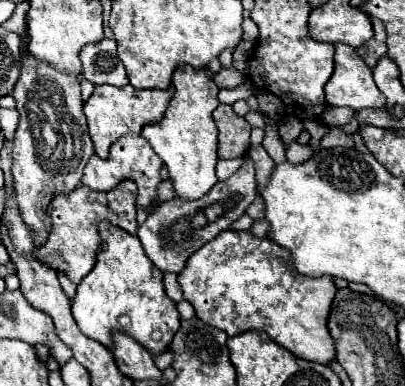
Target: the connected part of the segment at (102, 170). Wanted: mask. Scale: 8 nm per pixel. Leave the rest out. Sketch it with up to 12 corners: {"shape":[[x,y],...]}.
{"shape":[[138,133],[90,157],[82,183],[110,191],[138,185],[136,205],[152,213],[162,181],[160,157]]}

